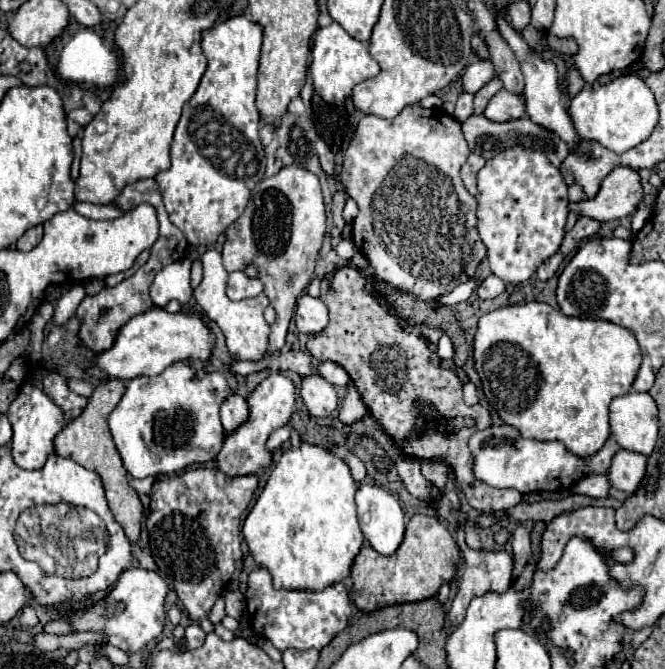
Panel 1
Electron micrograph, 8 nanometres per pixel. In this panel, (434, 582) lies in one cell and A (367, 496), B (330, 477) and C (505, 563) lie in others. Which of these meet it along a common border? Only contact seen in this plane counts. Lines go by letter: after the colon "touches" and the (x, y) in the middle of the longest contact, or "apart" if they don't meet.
A: touches (397, 547)
B: touches (354, 558)
C: touches (457, 545)

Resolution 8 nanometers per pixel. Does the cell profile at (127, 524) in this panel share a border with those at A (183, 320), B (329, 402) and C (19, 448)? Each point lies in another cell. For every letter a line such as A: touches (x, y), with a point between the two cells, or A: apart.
A: touches (116, 378)
B: apart
C: touches (57, 434)

